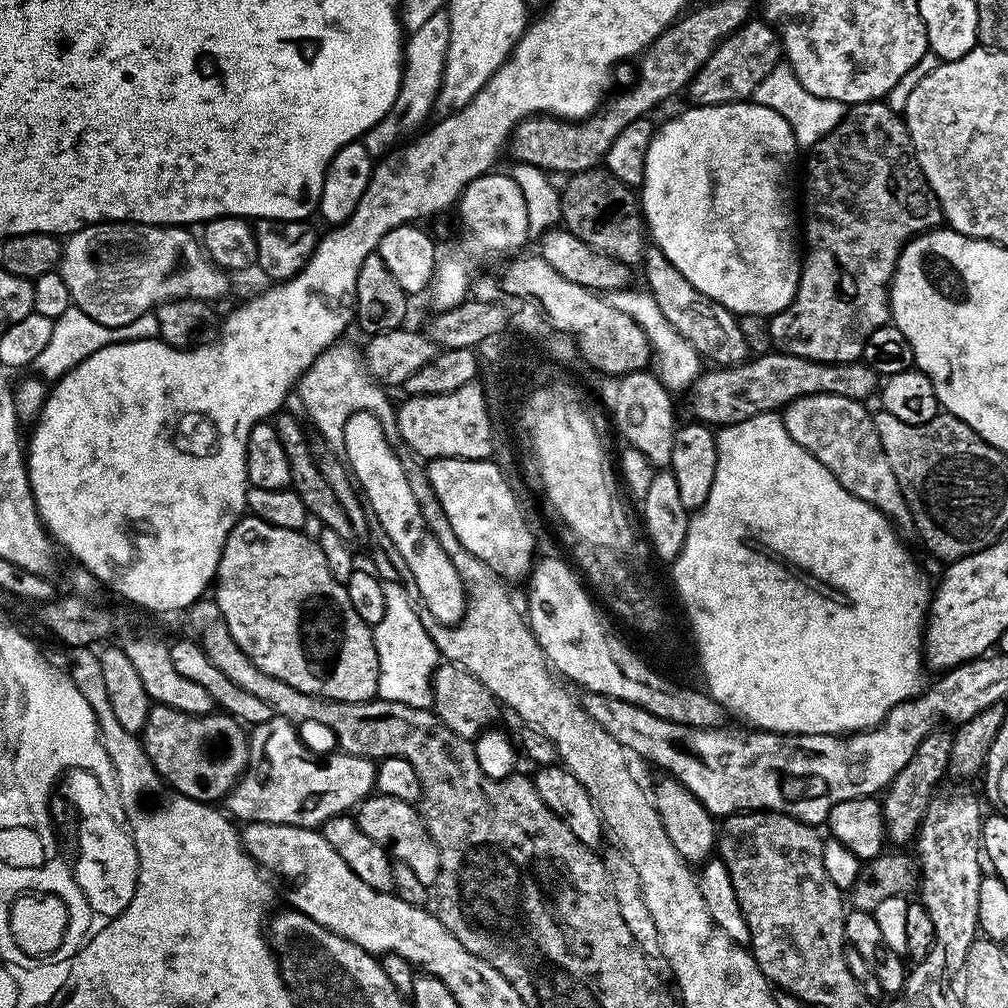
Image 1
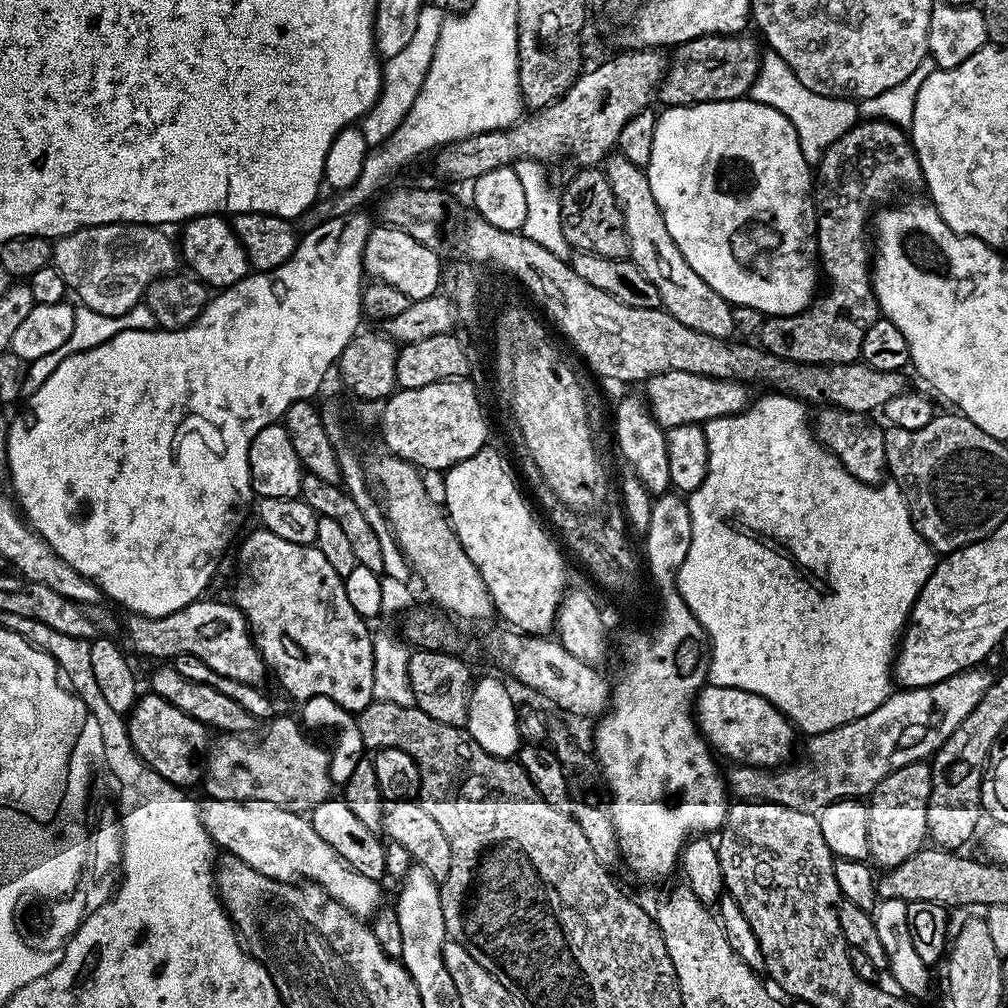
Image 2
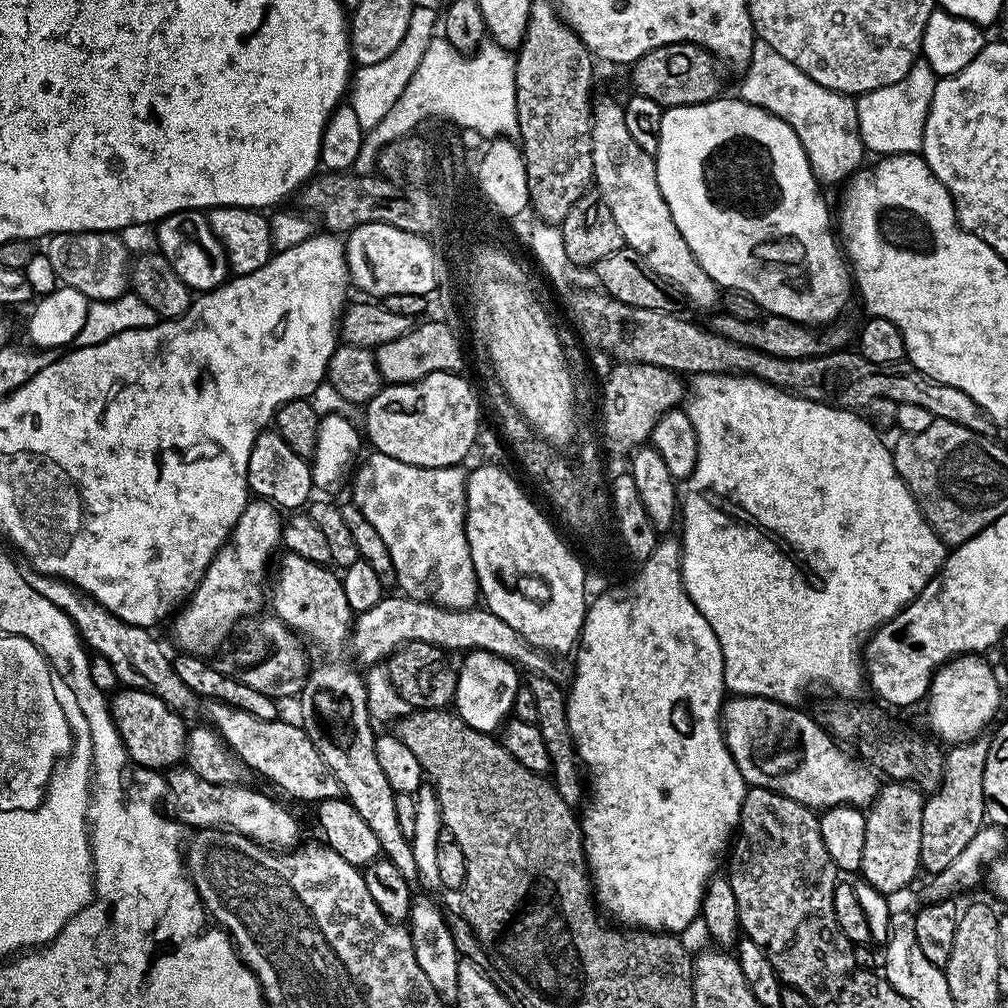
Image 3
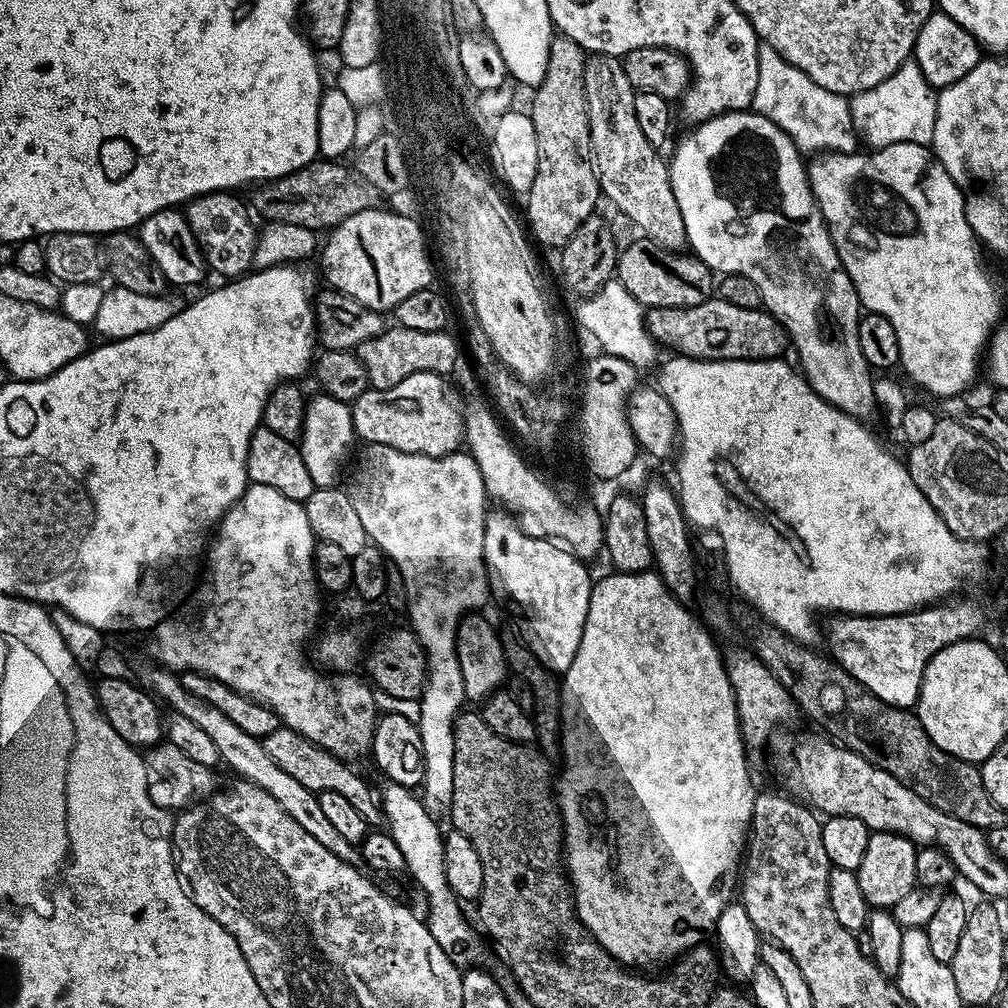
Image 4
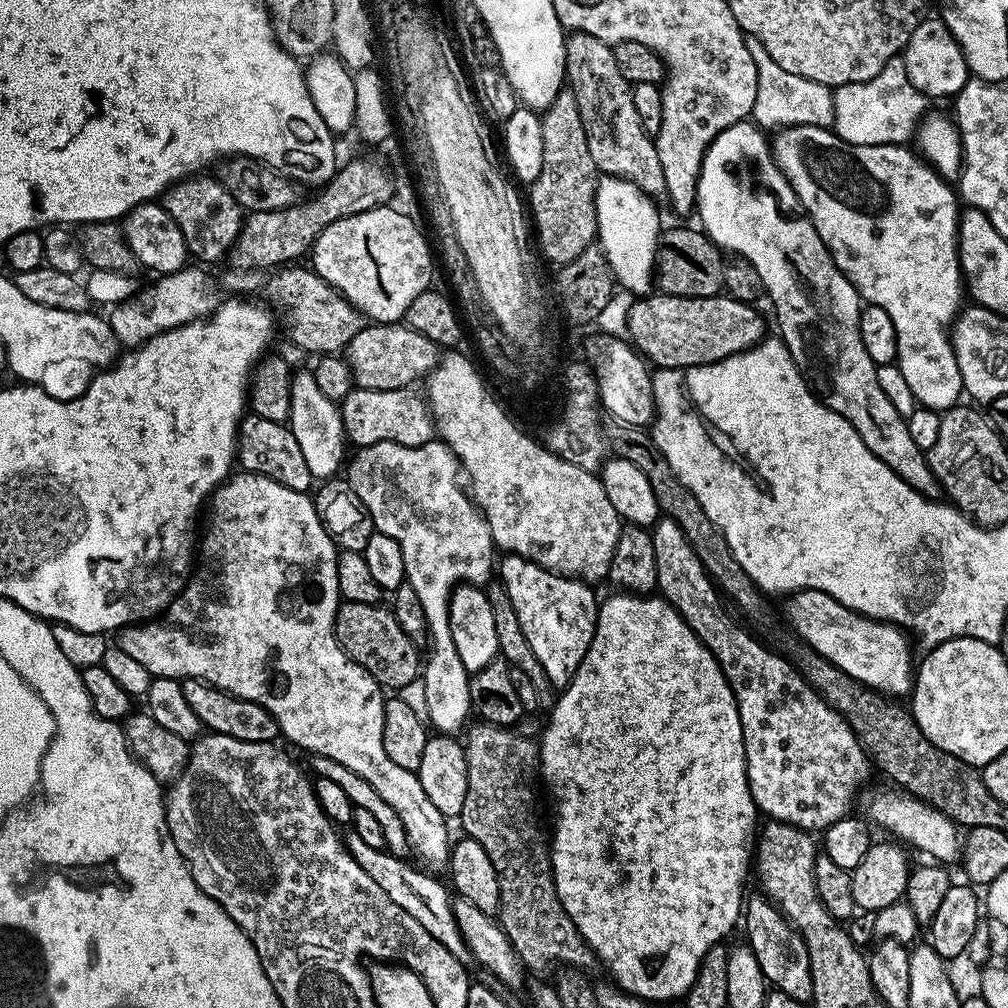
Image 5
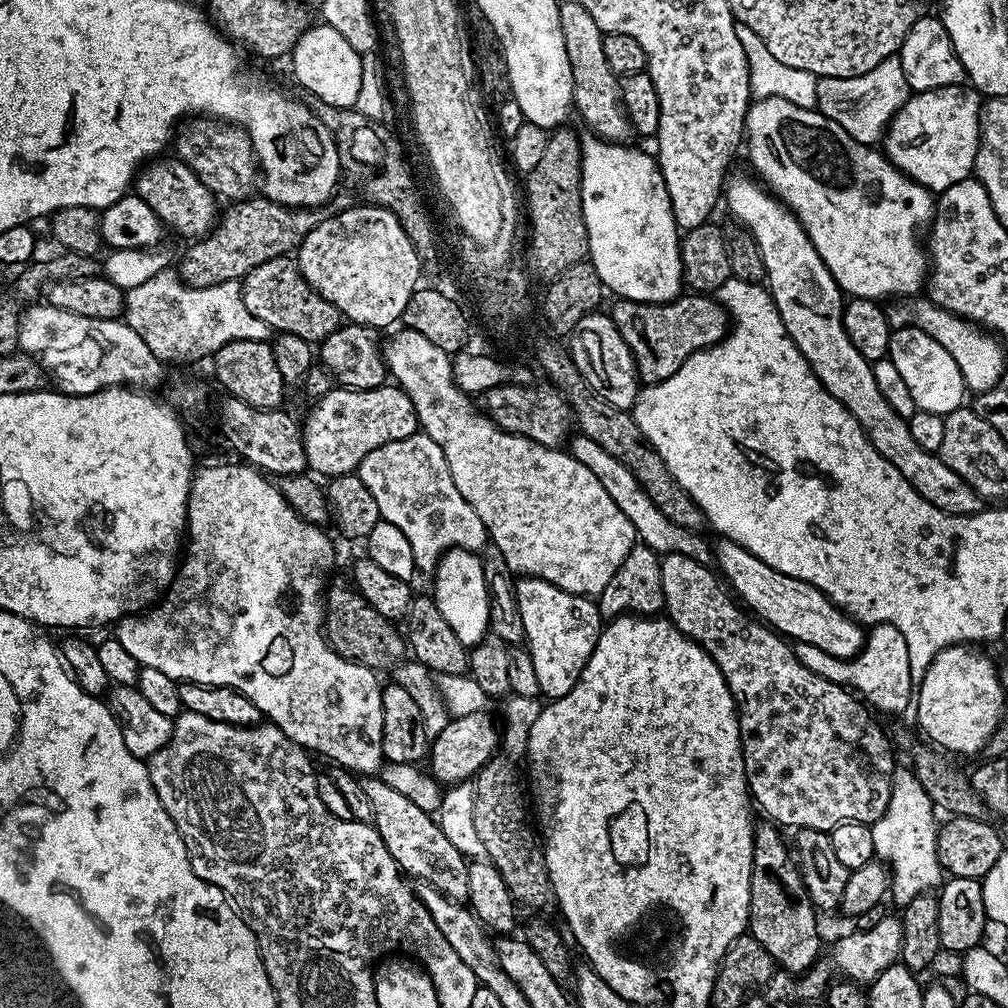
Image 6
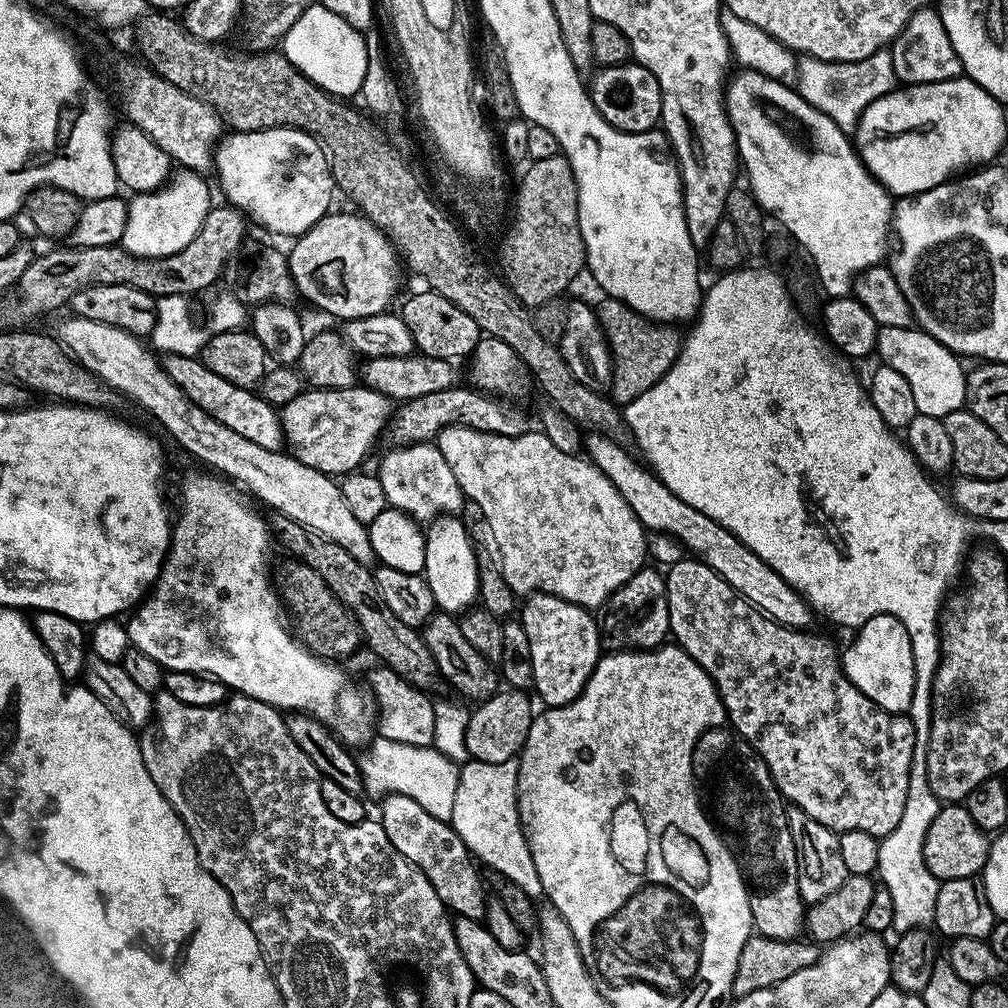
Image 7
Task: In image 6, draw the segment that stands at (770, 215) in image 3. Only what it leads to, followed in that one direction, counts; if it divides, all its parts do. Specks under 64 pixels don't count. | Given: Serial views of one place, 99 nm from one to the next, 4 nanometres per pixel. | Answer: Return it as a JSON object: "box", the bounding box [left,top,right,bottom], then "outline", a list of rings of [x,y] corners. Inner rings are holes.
{"box":[726,176,982,516],"outline":[[[740,176],[733,184],[731,181],[726,188],[726,204],[728,200],[729,210],[745,224],[741,225],[748,235],[756,240],[764,263],[766,287],[772,293],[772,301],[776,303],[778,314],[794,346],[798,346],[798,350],[808,359],[808,365],[814,370],[826,391],[834,394],[834,398],[838,398],[838,402],[842,402],[842,406],[846,406],[846,410],[854,414],[854,418],[863,426],[874,450],[878,450],[878,454],[882,454],[882,458],[886,458],[886,462],[890,462],[894,470],[898,470],[898,474],[902,474],[902,478],[906,478],[906,482],[910,482],[910,486],[914,486],[914,490],[918,490],[922,498],[926,498],[926,502],[938,506],[938,510],[951,512],[953,516],[977,515],[982,508],[981,496],[961,476],[954,474],[954,470],[950,470],[950,466],[946,466],[946,462],[942,462],[937,453],[928,452],[922,446],[918,446],[918,442],[914,442],[914,434],[910,434],[907,419],[896,414],[894,408],[882,396],[882,391],[878,390],[873,365],[856,349],[854,342],[850,342],[844,329],[845,293],[841,292],[840,287],[834,282],[830,270],[826,270],[826,262],[822,262],[818,250],[814,250],[814,242],[810,242],[804,227],[771,192],[761,187],[755,179],[752,180]]]}

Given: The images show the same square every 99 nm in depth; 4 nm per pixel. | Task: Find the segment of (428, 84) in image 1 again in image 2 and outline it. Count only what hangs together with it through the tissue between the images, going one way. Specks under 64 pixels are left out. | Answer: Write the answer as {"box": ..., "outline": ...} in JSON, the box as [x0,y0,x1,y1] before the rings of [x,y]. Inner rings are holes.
{"box":[358,2,445,146],"outline":[[[432,2],[425,3],[424,9],[418,14],[418,26],[414,29],[409,44],[400,53],[383,61],[378,98],[374,106],[370,106],[368,113],[358,121],[362,138],[366,138],[369,146],[385,144],[390,134],[394,134],[394,130],[402,126],[402,118],[410,114],[410,106],[414,106],[414,98],[418,98],[418,90],[422,90],[422,82],[426,82],[426,74],[438,46],[438,34],[442,30],[445,15],[445,9],[440,4],[438,6]]]}

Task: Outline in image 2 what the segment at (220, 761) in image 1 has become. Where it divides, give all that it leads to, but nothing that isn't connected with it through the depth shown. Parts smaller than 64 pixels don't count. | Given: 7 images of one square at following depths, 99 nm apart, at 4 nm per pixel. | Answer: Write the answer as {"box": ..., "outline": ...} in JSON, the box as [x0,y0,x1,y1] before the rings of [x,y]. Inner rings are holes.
{"box":[126,694,210,789],"outline":[[[140,694],[135,697],[135,704],[126,716],[126,727],[133,750],[159,776],[182,789],[187,789],[188,784],[194,783],[196,779],[197,783],[201,779],[200,755],[210,743],[209,729],[205,728],[202,722],[182,714],[182,710],[178,710],[178,706],[170,706],[166,698]]]}

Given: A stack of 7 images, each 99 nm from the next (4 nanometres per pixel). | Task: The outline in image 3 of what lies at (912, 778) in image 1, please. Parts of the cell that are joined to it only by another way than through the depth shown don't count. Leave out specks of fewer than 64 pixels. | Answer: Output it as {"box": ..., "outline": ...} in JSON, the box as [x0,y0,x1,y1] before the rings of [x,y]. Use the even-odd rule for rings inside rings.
{"box":[859,782,926,894],"outline":[[[888,782],[866,812],[866,843],[862,845],[859,875],[874,890],[885,894],[900,892],[921,871],[922,810],[926,796],[914,784]]]}

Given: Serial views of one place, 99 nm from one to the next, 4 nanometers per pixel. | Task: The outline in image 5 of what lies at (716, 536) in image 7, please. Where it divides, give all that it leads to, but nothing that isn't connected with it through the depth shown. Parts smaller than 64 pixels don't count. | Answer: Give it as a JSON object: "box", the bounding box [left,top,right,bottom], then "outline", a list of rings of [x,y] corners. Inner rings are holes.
{"box":[784,588,912,698],"outline":[[[804,588],[801,592],[791,593],[785,600],[788,601],[784,604],[784,616],[796,631],[793,633],[819,656],[838,666],[838,670],[850,674],[850,678],[862,682],[867,688],[875,688],[892,698],[904,698],[912,692],[912,648],[908,645],[909,637],[897,625],[889,624],[887,620],[873,620],[842,606],[842,602],[822,590]]]}

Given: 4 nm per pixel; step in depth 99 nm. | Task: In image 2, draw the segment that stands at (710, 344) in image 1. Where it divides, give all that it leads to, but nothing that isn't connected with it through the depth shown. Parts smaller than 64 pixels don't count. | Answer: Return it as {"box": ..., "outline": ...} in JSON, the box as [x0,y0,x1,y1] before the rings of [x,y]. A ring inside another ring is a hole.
{"box":[603,154,734,340],"outline":[[[619,154],[609,155],[603,169],[614,190],[614,198],[622,210],[630,259],[639,266],[642,274],[646,274],[646,278],[650,278],[650,282],[654,282],[664,311],[678,318],[682,326],[698,330],[698,334],[710,334],[719,340],[731,337],[734,332],[733,305],[714,290],[710,290],[710,286],[706,286],[706,282],[702,282],[702,278],[698,278],[694,270],[690,270],[690,262],[682,258],[682,250],[674,246],[674,238],[670,238],[670,230],[666,230],[662,210],[658,210],[658,202],[654,202],[654,194],[650,194],[647,171],[634,166],[634,162]]]}

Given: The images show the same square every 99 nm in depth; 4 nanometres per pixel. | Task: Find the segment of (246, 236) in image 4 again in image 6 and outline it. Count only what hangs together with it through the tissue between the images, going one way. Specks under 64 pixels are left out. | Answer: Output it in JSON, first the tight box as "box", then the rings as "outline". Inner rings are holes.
{"box":[134,158,218,242],"outline":[[[156,158],[151,162],[145,163],[139,169],[138,175],[134,180],[134,194],[158,214],[161,224],[171,226],[188,242],[195,242],[201,236],[208,235],[218,223],[218,204],[217,197],[212,195],[212,191],[178,158],[164,160]]]}

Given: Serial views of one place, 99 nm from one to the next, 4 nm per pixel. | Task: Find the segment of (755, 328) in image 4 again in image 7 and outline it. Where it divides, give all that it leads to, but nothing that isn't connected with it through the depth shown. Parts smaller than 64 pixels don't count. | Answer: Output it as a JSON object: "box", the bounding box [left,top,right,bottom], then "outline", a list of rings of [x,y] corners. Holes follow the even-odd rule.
{"box":[594,296,682,406],"outline":[[[613,296],[600,298],[600,301],[595,301],[594,307],[598,322],[604,331],[604,336],[608,339],[608,347],[612,350],[614,361],[610,399],[613,404],[623,406],[634,402],[634,398],[638,398],[638,394],[646,394],[646,390],[650,390],[650,386],[654,386],[654,382],[662,379],[666,374],[666,370],[670,370],[670,366],[674,366],[674,362],[680,353],[682,336],[681,333],[676,333],[677,329],[673,325],[647,320],[645,316],[638,314],[630,306],[626,306],[626,302],[622,302]]]}

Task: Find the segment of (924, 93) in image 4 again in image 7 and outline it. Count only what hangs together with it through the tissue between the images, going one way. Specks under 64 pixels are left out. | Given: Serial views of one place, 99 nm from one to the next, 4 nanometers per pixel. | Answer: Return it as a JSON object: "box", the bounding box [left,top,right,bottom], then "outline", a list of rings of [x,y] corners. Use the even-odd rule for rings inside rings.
{"box":[794,50,898,130],"outline":[[[881,50],[858,62],[826,62],[804,56],[797,63],[794,84],[801,98],[810,102],[810,106],[822,110],[822,114],[826,114],[839,128],[852,130],[866,108],[897,87],[898,81],[891,51]]]}

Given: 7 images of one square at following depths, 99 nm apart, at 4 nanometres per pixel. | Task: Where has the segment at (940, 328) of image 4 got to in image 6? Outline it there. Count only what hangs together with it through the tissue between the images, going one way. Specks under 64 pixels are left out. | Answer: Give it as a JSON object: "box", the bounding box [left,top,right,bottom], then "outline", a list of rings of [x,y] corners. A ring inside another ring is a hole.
{"box":[744,98,966,417],"outline":[[[756,98],[749,103],[748,113],[744,119],[744,130],[746,133],[746,152],[748,148],[748,160],[752,163],[753,170],[757,172],[755,175],[763,181],[767,191],[771,192],[799,220],[801,226],[806,230],[810,242],[814,242],[814,250],[818,250],[822,262],[826,262],[826,270],[830,270],[830,274],[836,285],[840,287],[841,292],[852,298],[881,298],[880,296],[888,296],[891,292],[916,294],[919,293],[916,292],[919,288],[921,291],[925,287],[930,260],[926,255],[925,245],[922,240],[919,240],[919,236],[920,227],[923,224],[924,227],[931,225],[934,219],[933,193],[905,176],[903,172],[900,172],[889,162],[887,156],[881,154],[875,147],[859,144],[857,140],[850,138],[850,134],[846,134],[846,130],[842,130],[842,126],[838,126],[838,122],[826,118],[816,108],[794,106],[794,102],[786,102],[786,98]],[[899,329],[890,345],[890,356],[894,366],[902,374],[919,411],[933,412],[945,417],[965,403],[966,389],[962,374],[958,370],[958,362],[954,362],[954,358],[950,358],[950,354],[946,354],[946,350],[942,350],[942,346],[922,330]]]}

